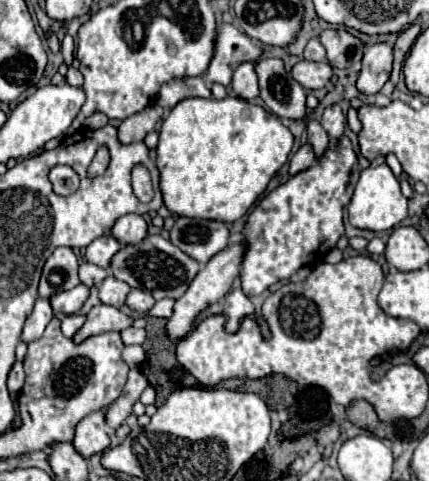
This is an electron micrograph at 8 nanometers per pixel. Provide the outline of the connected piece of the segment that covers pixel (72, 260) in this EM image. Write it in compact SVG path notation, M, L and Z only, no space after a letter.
M60 246L56 248L44 264L42 278L40 278L40 296L50 298L58 292L70 290L78 286L78 256L72 248Z

